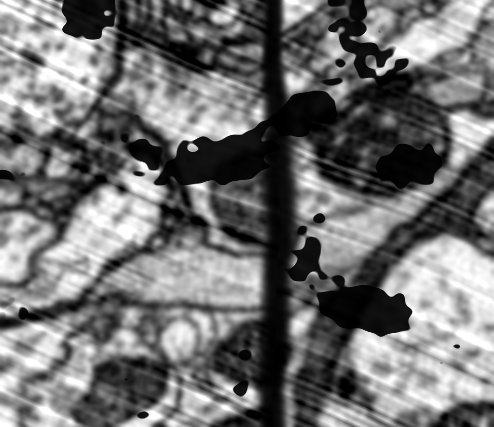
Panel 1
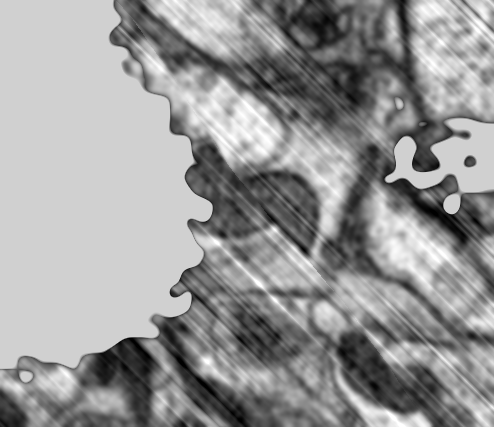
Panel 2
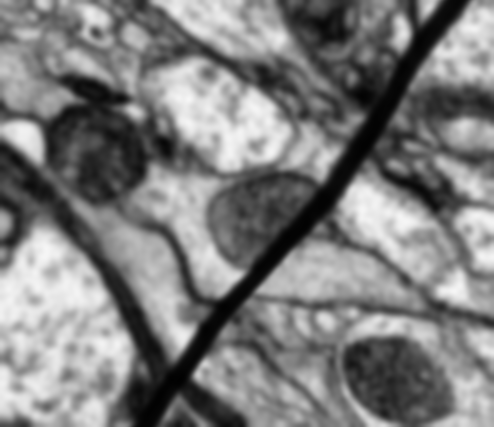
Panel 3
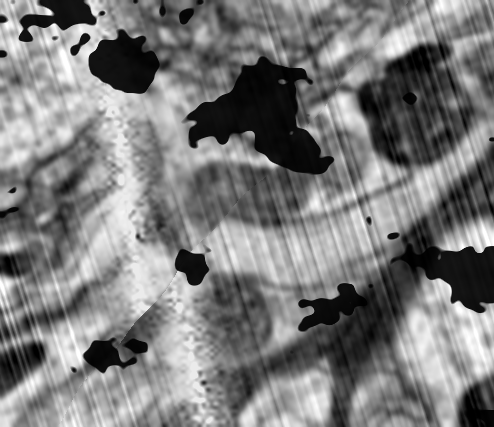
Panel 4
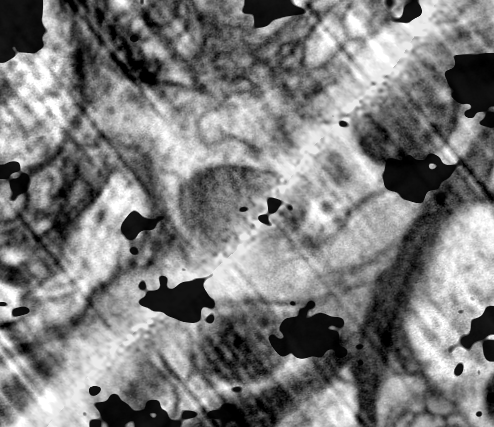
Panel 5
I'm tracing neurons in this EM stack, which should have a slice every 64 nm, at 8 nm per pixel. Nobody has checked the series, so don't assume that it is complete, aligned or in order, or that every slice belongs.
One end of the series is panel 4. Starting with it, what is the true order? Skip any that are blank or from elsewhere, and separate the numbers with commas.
4, 5, 1, 2, 3

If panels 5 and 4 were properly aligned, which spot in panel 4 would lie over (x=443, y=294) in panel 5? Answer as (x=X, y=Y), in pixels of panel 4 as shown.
(x=433, y=298)

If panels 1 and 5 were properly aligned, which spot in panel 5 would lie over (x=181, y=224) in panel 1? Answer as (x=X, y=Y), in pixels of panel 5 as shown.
(x=160, y=245)

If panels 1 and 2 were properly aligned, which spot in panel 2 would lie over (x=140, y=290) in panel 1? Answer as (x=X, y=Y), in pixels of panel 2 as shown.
(x=386, y=310)

